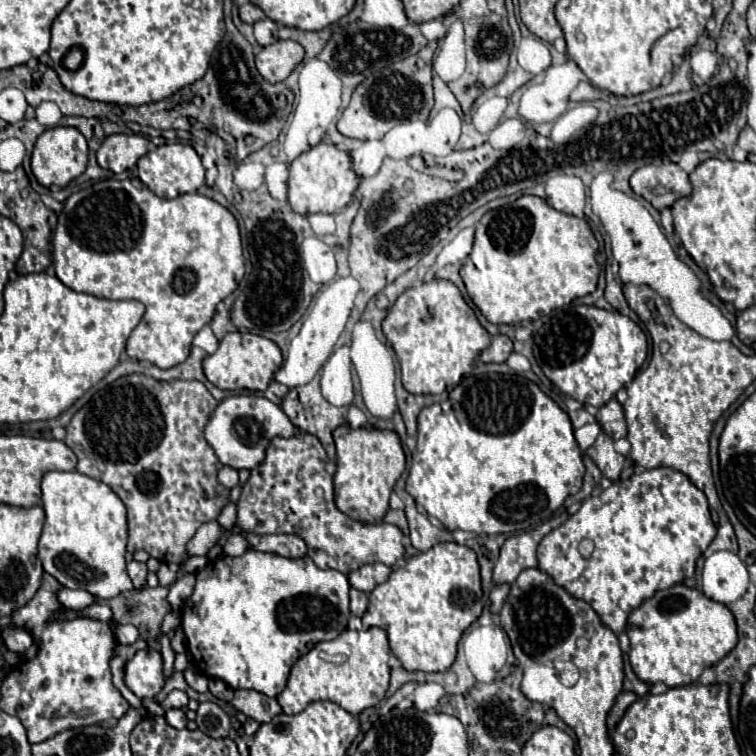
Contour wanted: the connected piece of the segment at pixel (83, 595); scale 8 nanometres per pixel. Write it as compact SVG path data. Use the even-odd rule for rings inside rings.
M62 589L60 595L58 595L58 599L60 599L60 603L62 603L64 607L74 609L74 611L76 611L76 609L86 609L86 607L90 607L90 605L96 601L96 597L94 597L92 593L82 591L82 589L78 589L78 591Z

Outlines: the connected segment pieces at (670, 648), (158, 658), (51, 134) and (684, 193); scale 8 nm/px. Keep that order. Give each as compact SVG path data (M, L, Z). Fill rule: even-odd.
M674 585L642 601L642 605L630 613L626 633L630 639L628 659L636 677L648 685L664 683L668 687L694 683L706 667L716 665L738 643L730 609L686 585Z
M152 649L138 651L126 663L126 685L140 697L156 697L164 687L164 673L162 673L162 655Z
M50 127L50 129L46 129L38 137L34 151L32 151L32 173L38 179L38 183L44 187L68 185L72 179L76 179L78 175L84 173L86 165L88 165L88 145L86 145L84 135L76 127Z
M676 163L640 167L630 177L630 185L636 195L644 197L658 211L672 207L674 201L688 197L692 191L688 173Z

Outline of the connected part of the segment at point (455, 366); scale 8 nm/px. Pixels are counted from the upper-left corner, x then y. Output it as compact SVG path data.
M432 279L428 283L420 283L418 287L406 289L384 319L382 331L396 351L402 369L402 385L414 395L438 395L442 391L454 389L460 379L472 371L476 357L490 345L490 333L480 325L474 309L464 301L458 287L446 279Z

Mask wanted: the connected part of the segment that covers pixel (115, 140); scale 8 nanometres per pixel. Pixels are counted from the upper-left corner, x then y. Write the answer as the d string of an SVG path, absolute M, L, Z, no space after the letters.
M110 135L102 141L96 157L98 165L114 173L136 167L136 161L148 153L148 139L142 135Z

